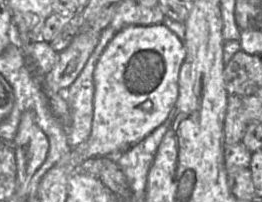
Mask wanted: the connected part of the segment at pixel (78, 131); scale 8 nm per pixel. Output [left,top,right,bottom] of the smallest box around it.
[64,26,115,149]

